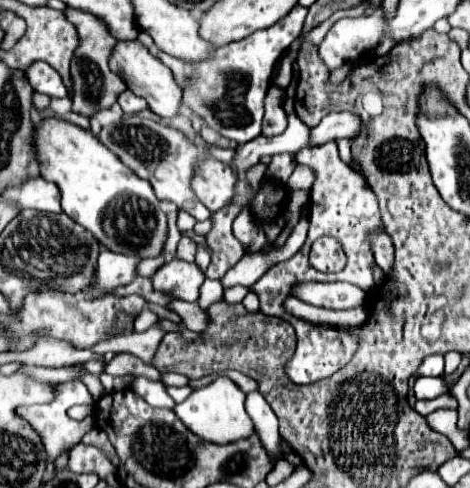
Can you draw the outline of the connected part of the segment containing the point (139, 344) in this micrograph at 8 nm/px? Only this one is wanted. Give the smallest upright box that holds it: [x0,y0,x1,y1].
[93,319,165,365]

